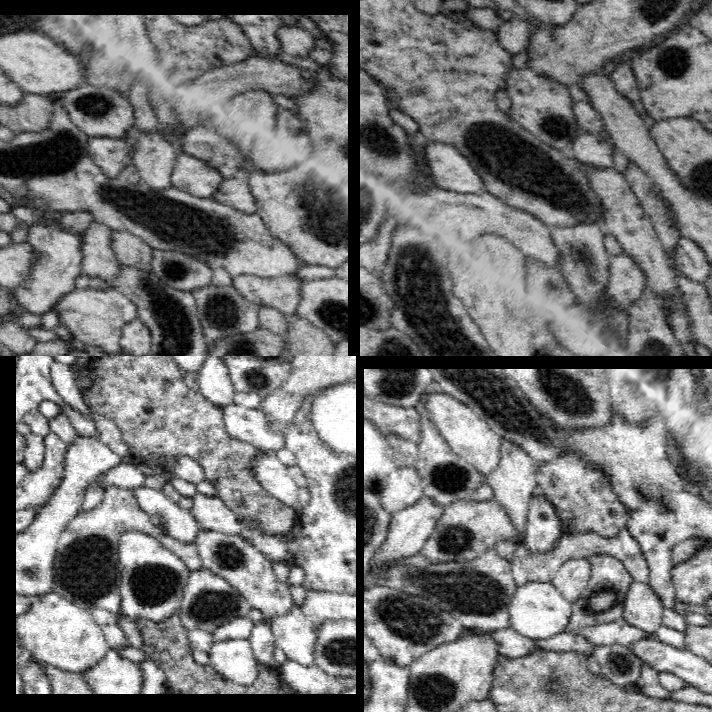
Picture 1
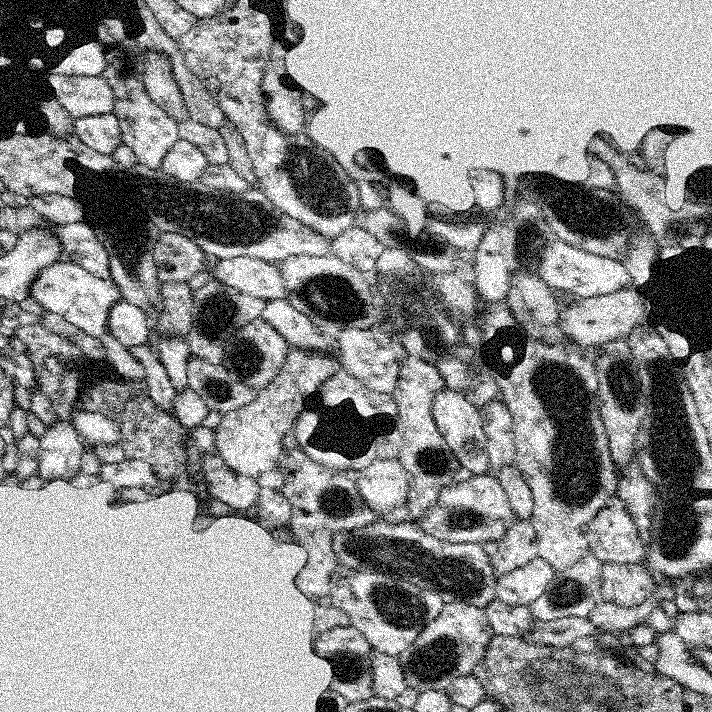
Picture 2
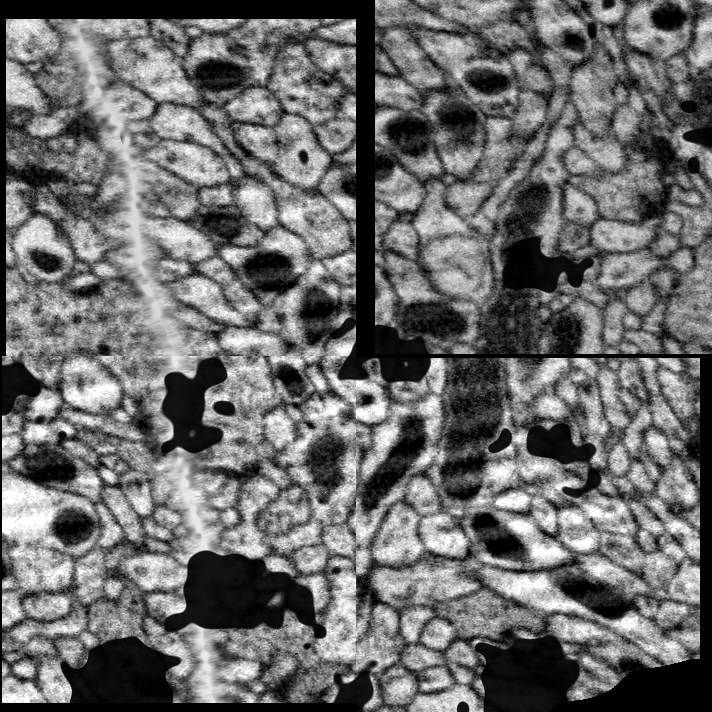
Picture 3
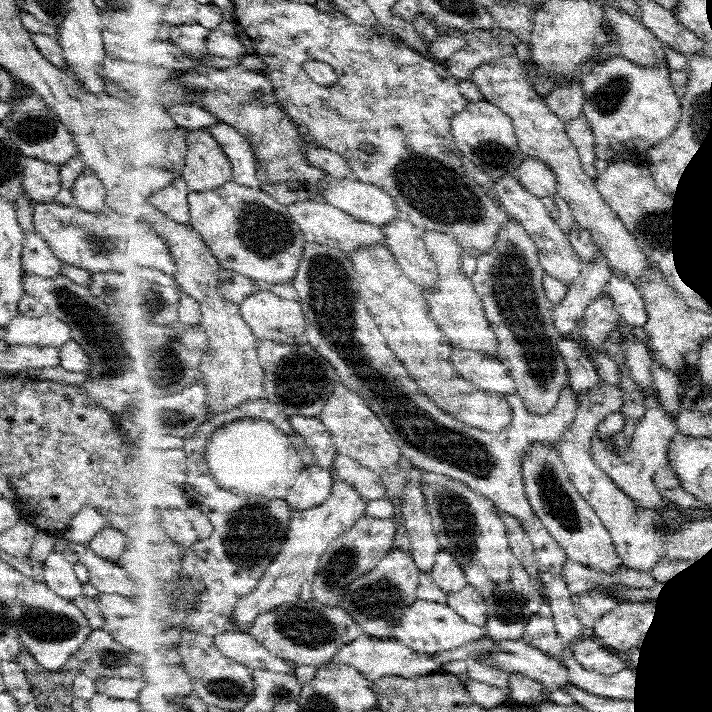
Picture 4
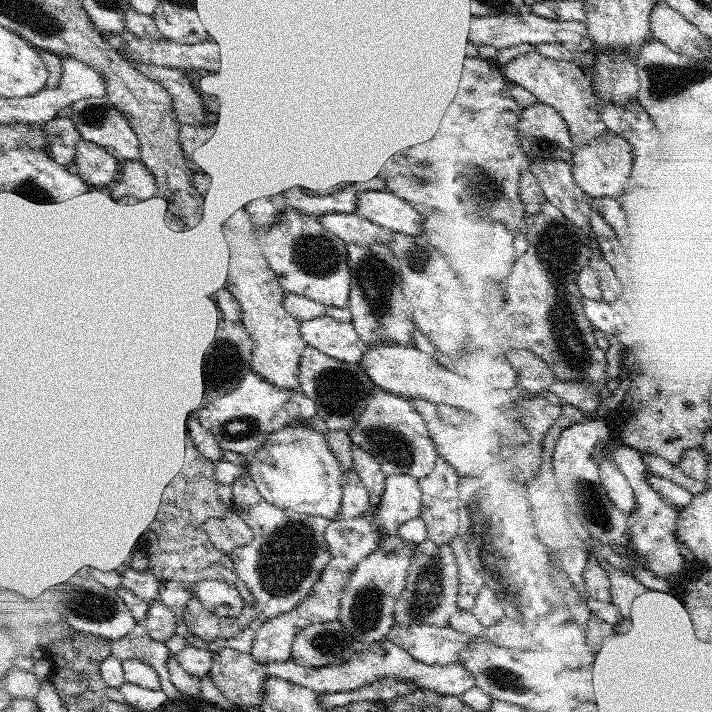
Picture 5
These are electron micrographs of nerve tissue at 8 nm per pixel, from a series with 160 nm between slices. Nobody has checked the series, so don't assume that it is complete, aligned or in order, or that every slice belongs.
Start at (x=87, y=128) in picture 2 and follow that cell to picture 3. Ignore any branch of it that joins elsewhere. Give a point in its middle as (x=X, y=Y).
(x=130, y=105)

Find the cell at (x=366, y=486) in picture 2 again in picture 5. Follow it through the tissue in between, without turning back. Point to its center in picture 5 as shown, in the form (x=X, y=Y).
(x=356, y=496)

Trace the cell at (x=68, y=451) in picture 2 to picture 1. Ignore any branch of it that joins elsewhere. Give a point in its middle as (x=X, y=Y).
(x=27, y=569)

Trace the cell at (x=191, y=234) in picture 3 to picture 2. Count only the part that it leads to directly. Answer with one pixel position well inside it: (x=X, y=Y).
(x=84, y=301)

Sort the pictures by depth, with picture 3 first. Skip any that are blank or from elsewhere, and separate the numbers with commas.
3, 5, 4, 1, 2

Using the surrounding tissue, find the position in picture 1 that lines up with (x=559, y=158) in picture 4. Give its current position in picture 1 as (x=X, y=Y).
(x=622, y=114)

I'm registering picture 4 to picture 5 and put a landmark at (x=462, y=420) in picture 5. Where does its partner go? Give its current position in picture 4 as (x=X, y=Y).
(x=414, y=399)

